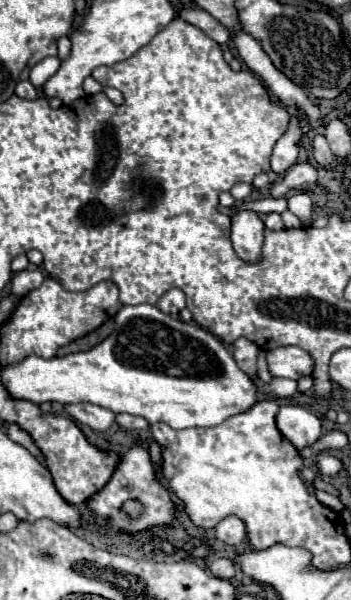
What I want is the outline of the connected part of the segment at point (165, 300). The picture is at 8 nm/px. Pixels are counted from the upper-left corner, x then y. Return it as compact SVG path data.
M169 289L165 295L161 295L157 307L167 315L177 317L179 311L185 307L185 293L181 289Z

